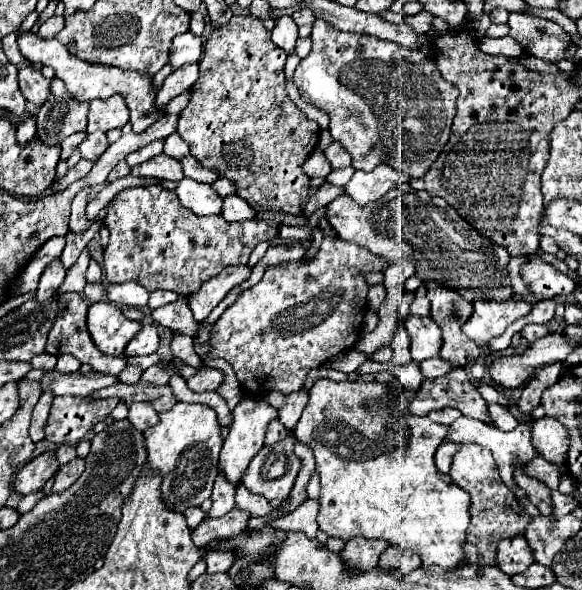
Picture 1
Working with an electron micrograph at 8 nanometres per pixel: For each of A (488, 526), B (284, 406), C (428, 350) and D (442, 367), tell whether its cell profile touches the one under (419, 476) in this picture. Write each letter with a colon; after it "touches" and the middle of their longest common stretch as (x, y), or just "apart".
A: touches (470, 518)
B: touches (302, 412)
C: apart
D: apart

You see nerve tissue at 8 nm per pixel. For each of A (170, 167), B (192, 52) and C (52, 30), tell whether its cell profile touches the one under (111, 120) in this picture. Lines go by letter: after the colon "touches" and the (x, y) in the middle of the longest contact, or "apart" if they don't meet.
A: apart
B: apart
C: apart

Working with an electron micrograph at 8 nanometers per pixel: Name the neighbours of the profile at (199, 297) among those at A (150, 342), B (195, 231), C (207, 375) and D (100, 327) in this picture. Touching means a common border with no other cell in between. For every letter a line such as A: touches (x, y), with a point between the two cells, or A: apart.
A: apart
B: touches (215, 276)
C: apart
D: apart

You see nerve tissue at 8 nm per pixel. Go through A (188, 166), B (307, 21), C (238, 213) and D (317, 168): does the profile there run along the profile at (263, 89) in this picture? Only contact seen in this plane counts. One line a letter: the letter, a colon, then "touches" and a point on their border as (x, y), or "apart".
A: touches (201, 164)
B: apart
C: touches (246, 201)
D: touches (305, 161)

